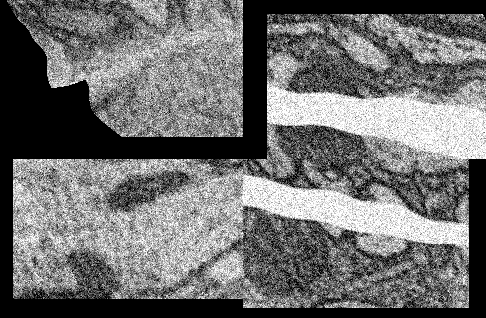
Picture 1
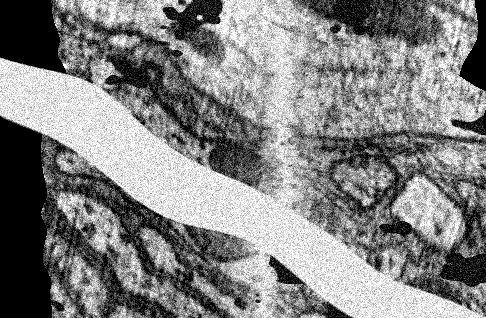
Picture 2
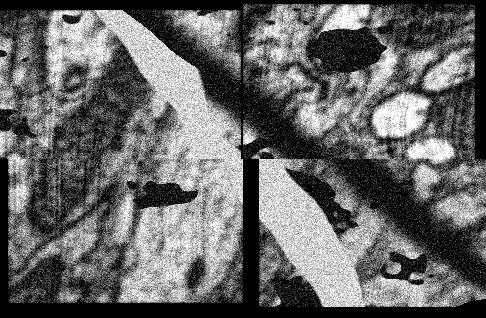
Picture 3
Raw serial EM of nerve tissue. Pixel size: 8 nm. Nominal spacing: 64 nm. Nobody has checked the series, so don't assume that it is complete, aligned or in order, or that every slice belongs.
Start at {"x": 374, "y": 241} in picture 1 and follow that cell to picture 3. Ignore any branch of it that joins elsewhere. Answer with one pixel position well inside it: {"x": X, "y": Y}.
{"x": 398, "y": 118}

